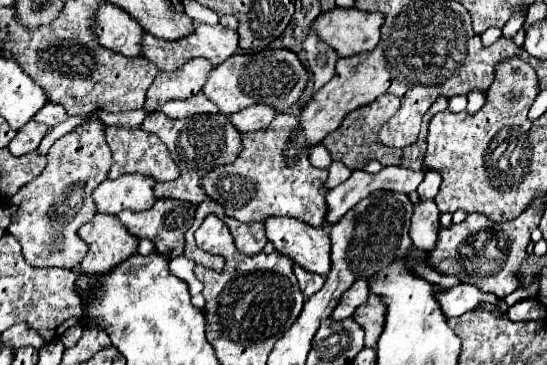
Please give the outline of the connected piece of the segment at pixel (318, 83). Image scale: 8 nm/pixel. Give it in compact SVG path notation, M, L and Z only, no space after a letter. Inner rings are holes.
M312 31L306 37L304 49L306 49L308 69L314 75L314 91L318 91L322 85L326 85L326 81L332 79L334 67L336 67L336 61L338 61L338 53L330 45L322 43L322 39L318 37L316 31Z

